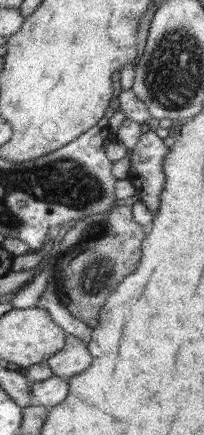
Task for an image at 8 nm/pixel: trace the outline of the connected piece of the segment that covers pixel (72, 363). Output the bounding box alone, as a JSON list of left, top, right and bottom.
[46,335,91,379]

